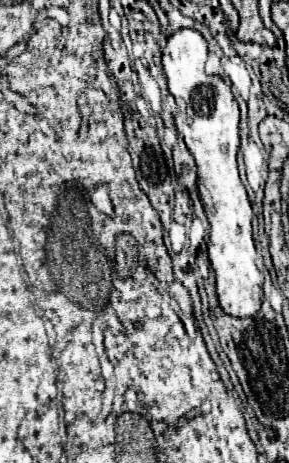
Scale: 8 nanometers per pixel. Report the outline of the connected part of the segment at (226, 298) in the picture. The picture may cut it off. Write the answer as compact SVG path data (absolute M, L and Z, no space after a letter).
M182 28L168 38L162 50L162 66L170 94L186 102L186 114L192 118L184 142L198 166L198 188L204 212L210 222L208 256L216 276L216 292L226 314L236 318L254 316L262 302L264 276L256 266L256 248L252 240L252 206L240 182L236 152L240 146L240 110L230 86L218 76L208 76L204 64L208 58L208 42L198 30Z

